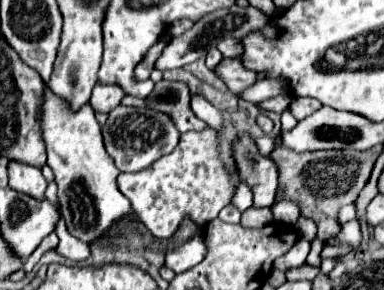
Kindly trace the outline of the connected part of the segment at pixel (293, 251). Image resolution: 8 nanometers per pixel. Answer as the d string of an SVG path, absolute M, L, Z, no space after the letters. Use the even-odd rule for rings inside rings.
M299 238L294 246L283 256L274 261L274 268L286 271L291 267L301 266L306 262L306 258L310 252L310 242Z

